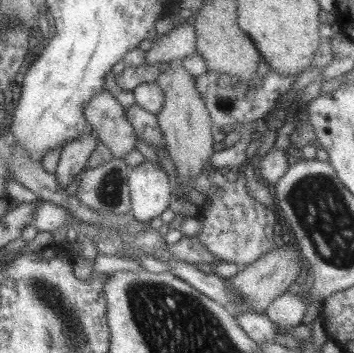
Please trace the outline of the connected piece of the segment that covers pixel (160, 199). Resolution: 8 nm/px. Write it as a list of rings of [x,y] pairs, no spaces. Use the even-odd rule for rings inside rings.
[[[146,159],[130,168],[127,185],[131,197],[130,214],[141,223],[159,217],[173,196],[169,176],[159,164]]]

